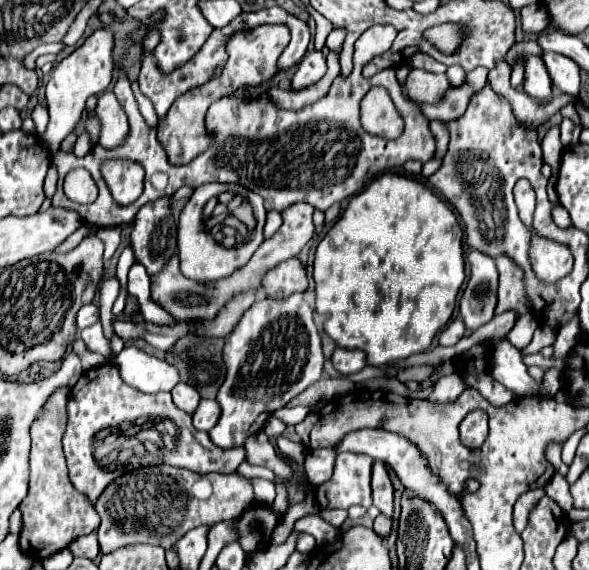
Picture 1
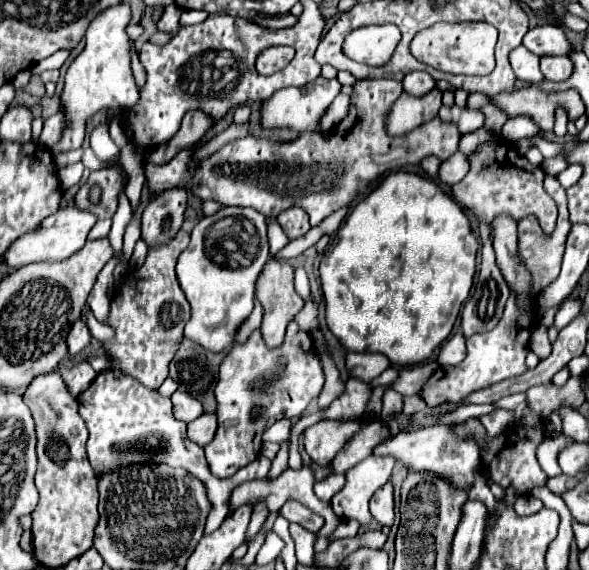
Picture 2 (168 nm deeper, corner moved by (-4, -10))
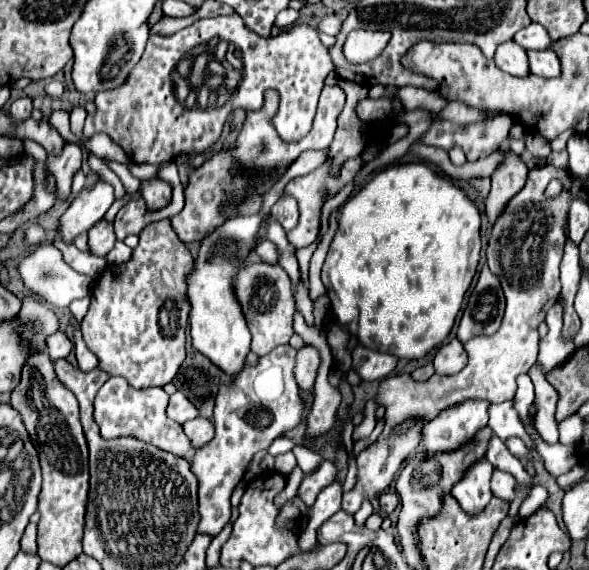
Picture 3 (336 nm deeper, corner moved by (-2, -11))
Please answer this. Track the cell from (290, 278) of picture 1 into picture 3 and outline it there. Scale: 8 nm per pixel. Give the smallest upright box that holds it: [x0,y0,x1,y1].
[235,262,295,356]

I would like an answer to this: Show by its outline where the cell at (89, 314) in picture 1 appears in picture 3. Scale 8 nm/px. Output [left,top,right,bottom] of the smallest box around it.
[47,332,73,360]

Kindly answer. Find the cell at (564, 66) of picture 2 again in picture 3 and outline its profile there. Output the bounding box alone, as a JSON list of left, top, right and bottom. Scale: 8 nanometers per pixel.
[527,48,561,78]

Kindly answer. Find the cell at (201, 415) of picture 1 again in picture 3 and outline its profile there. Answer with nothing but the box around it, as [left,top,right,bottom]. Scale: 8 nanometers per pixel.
[183,416,215,448]

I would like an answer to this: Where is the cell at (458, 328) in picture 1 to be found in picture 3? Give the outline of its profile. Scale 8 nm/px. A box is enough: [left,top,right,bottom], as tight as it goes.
[433,338,467,374]

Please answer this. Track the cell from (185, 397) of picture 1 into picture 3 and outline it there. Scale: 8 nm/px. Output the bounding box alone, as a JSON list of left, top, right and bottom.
[167,392,197,424]

